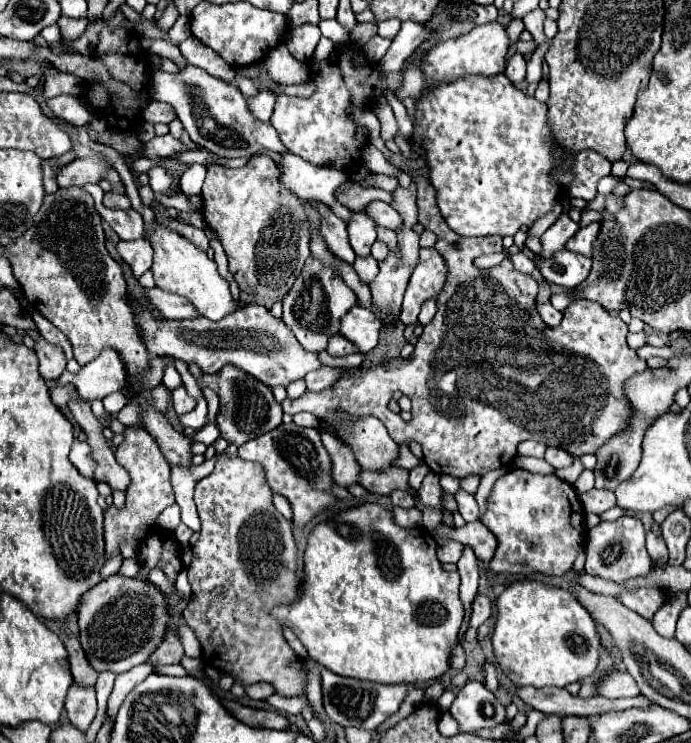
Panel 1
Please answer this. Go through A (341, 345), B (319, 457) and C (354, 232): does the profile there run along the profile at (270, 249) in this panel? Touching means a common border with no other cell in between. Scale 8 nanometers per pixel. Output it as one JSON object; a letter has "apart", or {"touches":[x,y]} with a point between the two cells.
{"A":"apart","B":"apart","C":"apart"}

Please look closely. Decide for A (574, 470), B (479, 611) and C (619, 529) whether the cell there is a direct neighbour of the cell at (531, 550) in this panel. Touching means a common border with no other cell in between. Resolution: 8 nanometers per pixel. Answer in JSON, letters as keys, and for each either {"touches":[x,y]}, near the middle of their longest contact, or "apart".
{"A":{"touches":[562,480]},"B":"apart","C":{"touches":[585,539]}}

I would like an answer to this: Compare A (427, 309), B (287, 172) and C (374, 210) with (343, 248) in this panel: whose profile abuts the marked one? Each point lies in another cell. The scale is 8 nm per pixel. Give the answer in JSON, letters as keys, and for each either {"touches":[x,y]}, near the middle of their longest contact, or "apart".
{"A":"apart","B":{"touches":[318,199]},"C":"apart"}

